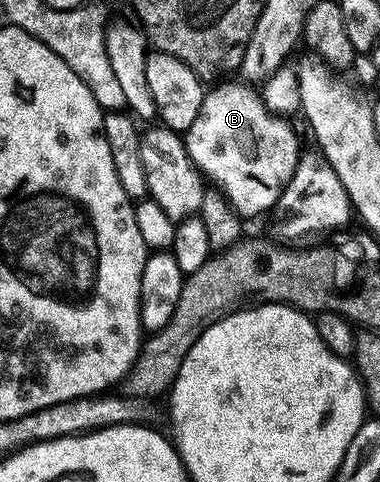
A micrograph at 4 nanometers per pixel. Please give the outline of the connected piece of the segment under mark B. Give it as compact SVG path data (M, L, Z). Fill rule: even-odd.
M236 81L214 85L217 87L206 93L199 108L199 116L195 116L195 124L183 131L183 137L194 166L216 187L221 197L229 201L229 206L237 213L237 217L248 220L256 214L268 215L276 206L285 185L295 172L303 147L297 139L297 130L289 123L292 121L288 117L273 113L252 85Z

